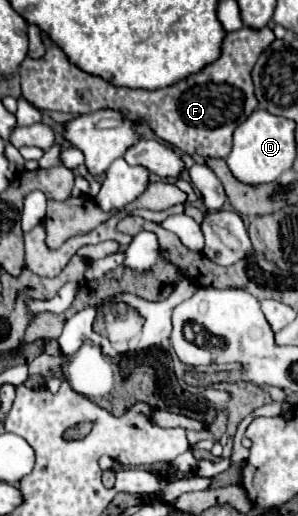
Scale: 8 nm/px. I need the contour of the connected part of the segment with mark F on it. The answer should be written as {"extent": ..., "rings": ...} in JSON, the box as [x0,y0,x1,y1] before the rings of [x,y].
{"extent":[21,28,275,158],"rings":[[[241,28],[237,32],[229,32],[223,42],[223,54],[217,62],[169,88],[151,92],[113,86],[103,78],[91,76],[69,64],[61,48],[49,46],[43,58],[25,58],[21,64],[21,92],[27,102],[41,110],[57,110],[67,114],[89,114],[103,108],[127,110],[129,114],[149,122],[161,140],[185,154],[225,158],[231,152],[233,130],[239,126],[239,118],[243,122],[257,110],[259,102],[255,100],[251,68],[273,40],[275,36],[271,28]]]}

